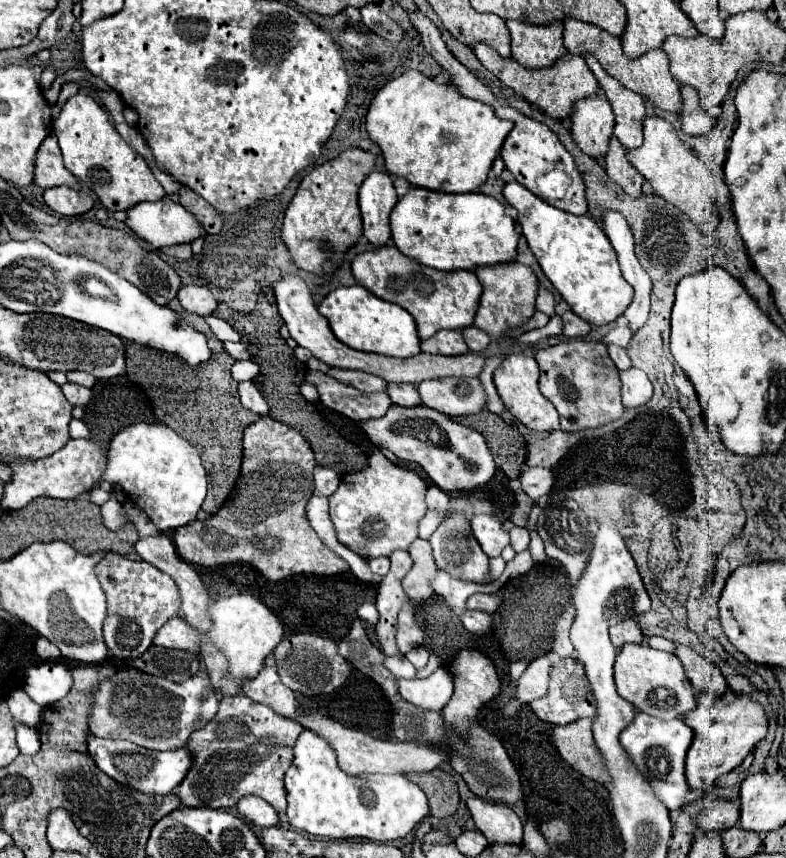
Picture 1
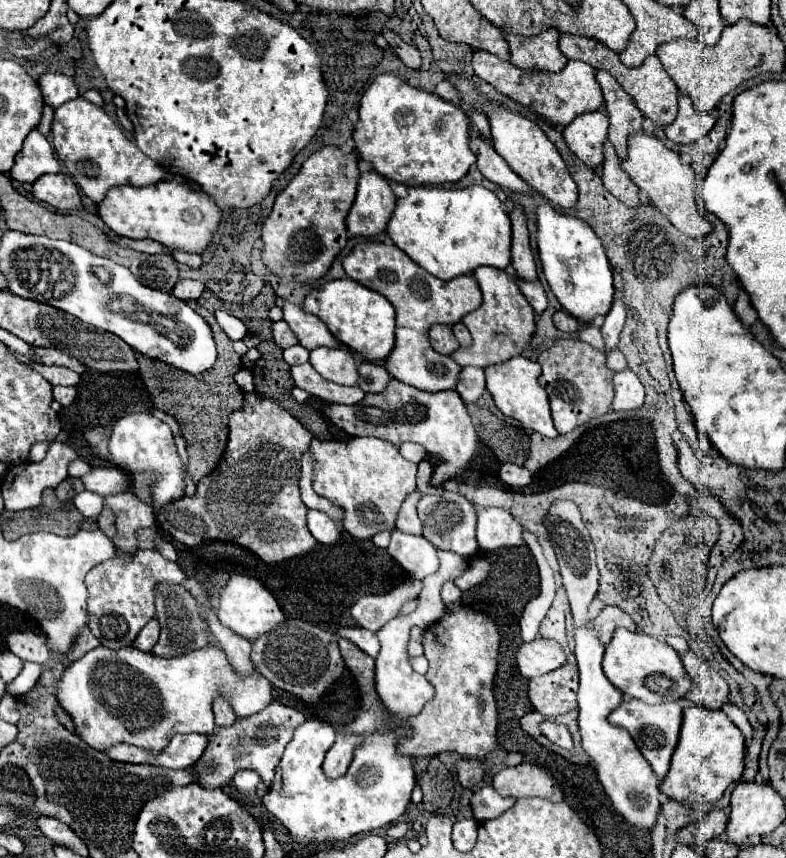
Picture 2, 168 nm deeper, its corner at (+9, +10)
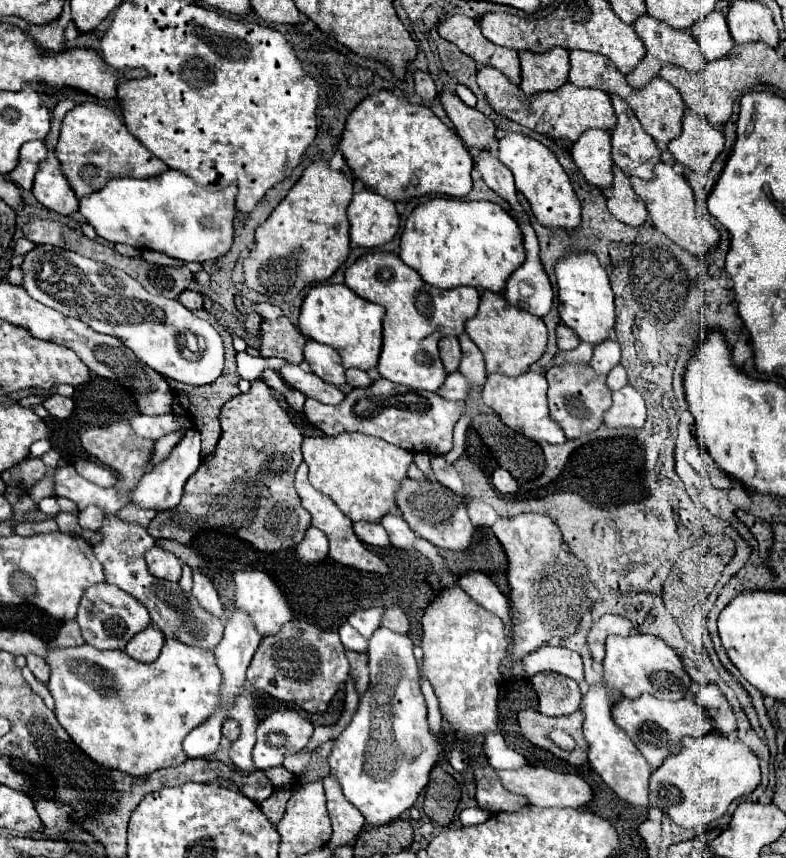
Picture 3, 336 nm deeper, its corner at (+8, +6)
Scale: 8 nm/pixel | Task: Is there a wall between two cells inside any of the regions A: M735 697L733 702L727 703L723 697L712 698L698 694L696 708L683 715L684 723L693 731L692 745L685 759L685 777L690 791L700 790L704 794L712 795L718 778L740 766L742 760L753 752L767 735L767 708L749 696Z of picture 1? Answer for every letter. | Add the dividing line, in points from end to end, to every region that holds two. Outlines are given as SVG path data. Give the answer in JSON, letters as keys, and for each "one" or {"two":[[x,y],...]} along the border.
{"A":"one"}

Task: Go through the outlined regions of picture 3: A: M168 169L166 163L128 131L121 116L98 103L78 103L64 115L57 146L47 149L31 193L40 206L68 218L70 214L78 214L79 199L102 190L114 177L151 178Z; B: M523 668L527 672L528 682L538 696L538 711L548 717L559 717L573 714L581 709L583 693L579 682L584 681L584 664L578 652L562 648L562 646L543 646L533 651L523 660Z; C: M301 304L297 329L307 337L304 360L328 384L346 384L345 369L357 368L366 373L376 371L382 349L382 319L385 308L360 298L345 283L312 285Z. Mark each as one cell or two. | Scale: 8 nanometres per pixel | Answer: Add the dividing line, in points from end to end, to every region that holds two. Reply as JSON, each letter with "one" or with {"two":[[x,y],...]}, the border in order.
{"A":{"two":[[55,149],[54,153],[59,164],[59,170],[73,193],[79,198]]},"B":{"two":[[530,681],[538,671],[550,670],[562,673],[578,682]]},"C":{"two":[[307,339],[315,339],[330,345],[338,353],[340,363],[345,368]]}}

